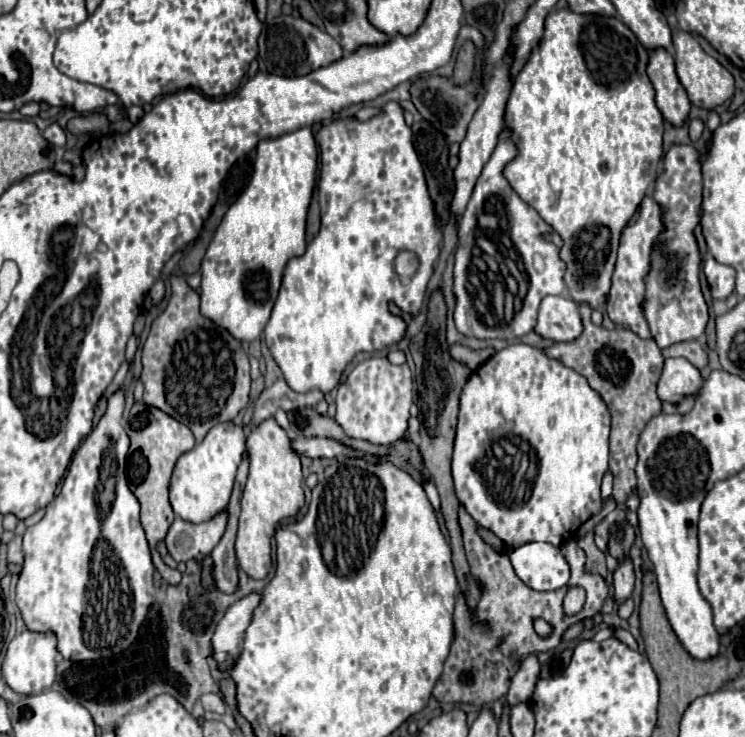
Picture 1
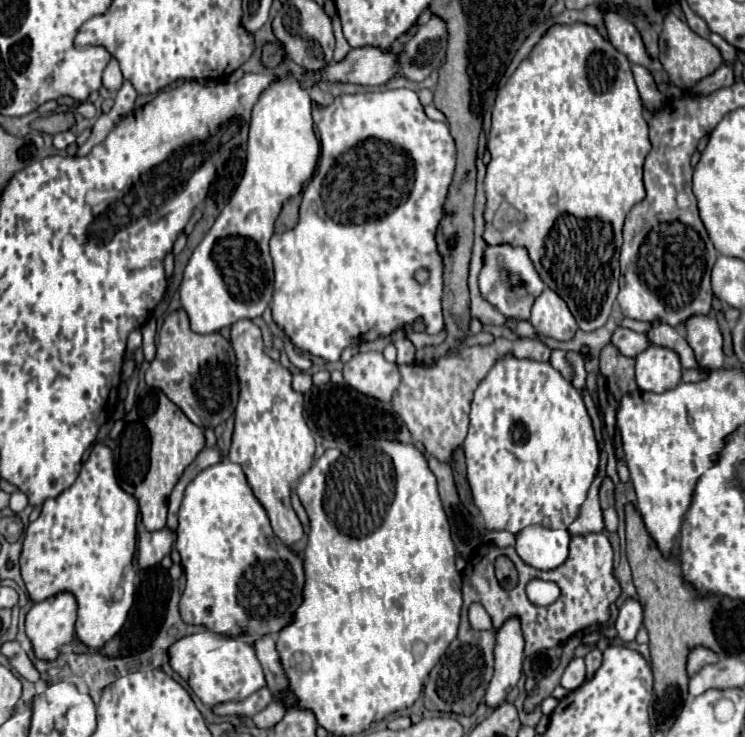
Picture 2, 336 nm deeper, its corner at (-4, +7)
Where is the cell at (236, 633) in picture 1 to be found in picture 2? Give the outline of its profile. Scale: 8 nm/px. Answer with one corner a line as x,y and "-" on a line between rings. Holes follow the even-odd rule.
198,632
180,638
170,646
170,666
190,684
194,694
206,704
242,702
256,690
266,686
262,666
250,644
220,636
214,632

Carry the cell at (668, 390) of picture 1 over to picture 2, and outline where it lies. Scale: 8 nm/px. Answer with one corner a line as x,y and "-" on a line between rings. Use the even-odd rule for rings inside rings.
650,346
636,356
636,382
640,390
666,392
680,384
682,364
680,356
670,348

